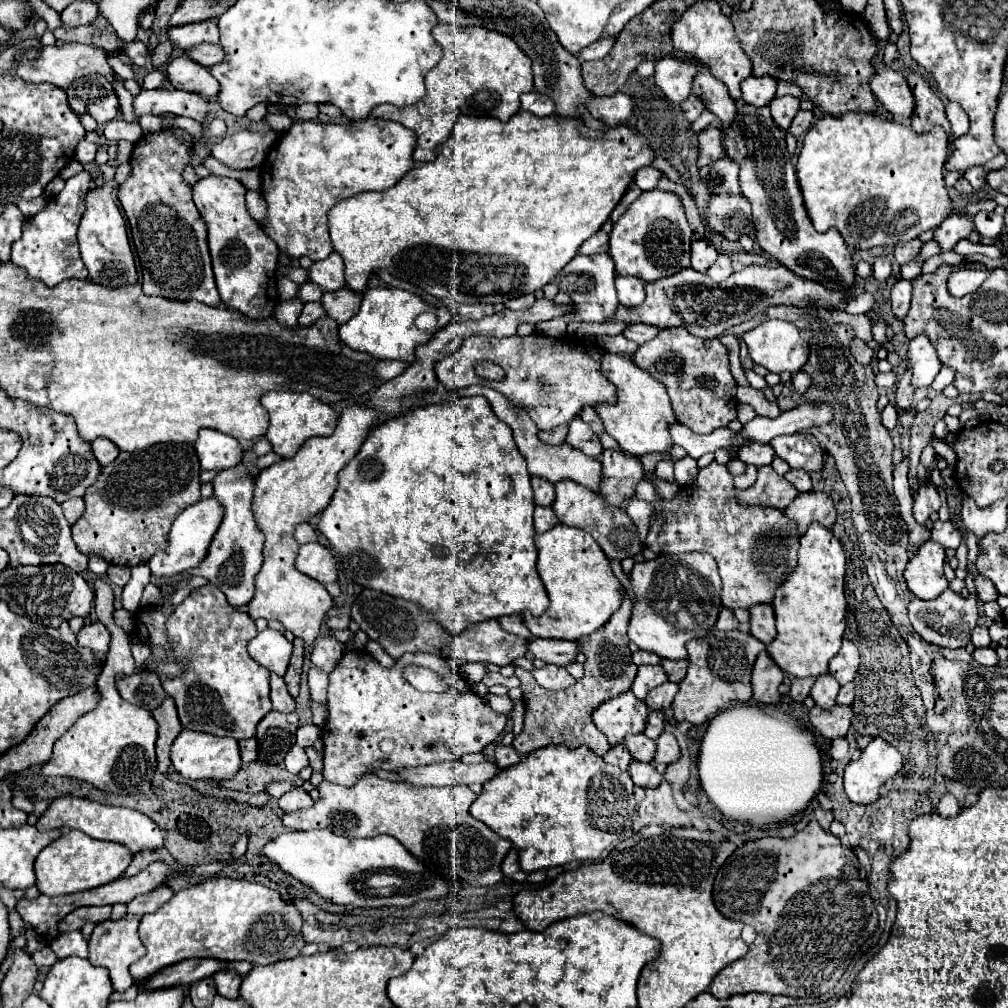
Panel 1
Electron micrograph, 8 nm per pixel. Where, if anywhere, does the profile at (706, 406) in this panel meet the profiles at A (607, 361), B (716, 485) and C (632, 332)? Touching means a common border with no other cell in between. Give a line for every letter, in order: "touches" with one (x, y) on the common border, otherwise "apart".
A: touches (657, 381)
B: apart
C: touches (651, 338)

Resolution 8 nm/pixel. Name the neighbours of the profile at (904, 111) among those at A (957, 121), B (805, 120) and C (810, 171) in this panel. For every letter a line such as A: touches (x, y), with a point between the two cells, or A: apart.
A: apart
B: apart
C: touches (895, 118)

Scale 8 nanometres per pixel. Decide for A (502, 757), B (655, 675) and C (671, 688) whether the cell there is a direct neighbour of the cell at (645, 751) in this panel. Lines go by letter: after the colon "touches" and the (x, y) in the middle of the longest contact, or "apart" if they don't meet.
A: apart
B: apart
C: apart

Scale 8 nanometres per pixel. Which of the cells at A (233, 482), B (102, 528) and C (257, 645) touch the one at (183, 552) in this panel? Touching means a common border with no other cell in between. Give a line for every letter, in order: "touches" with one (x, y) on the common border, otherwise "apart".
A: touches (213, 534)
B: touches (170, 527)
C: apart

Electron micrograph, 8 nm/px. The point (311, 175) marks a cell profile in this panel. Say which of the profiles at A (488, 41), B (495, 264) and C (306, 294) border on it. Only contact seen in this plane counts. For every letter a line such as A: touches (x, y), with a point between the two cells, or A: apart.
A: touches (405, 127)
B: touches (354, 195)
C: apart

